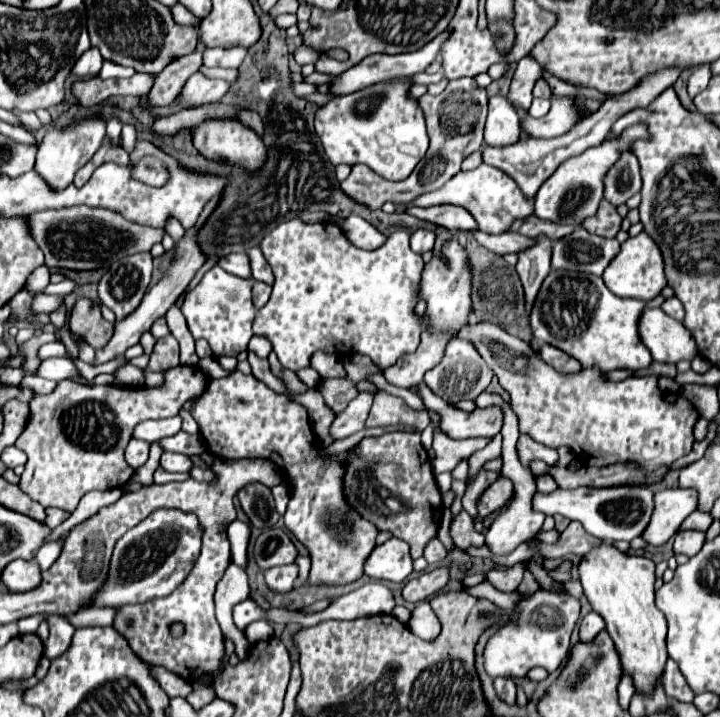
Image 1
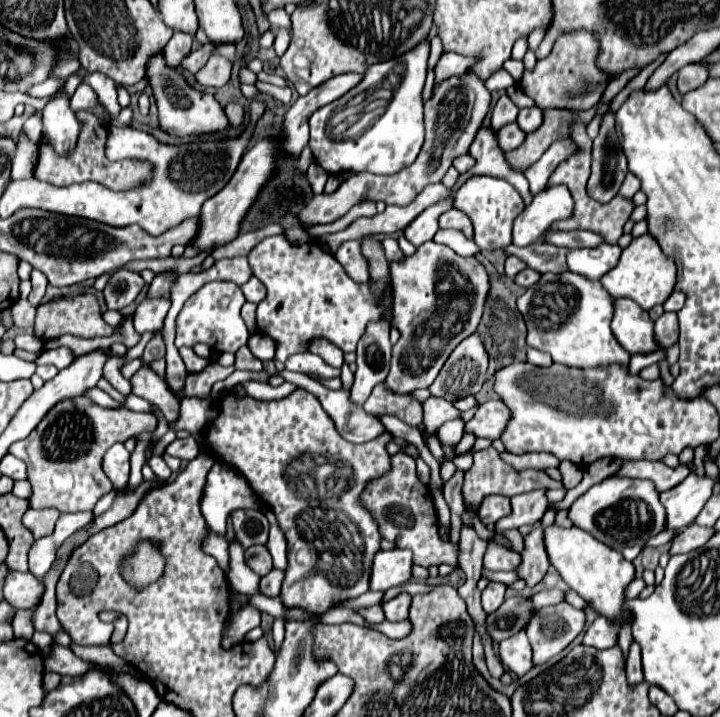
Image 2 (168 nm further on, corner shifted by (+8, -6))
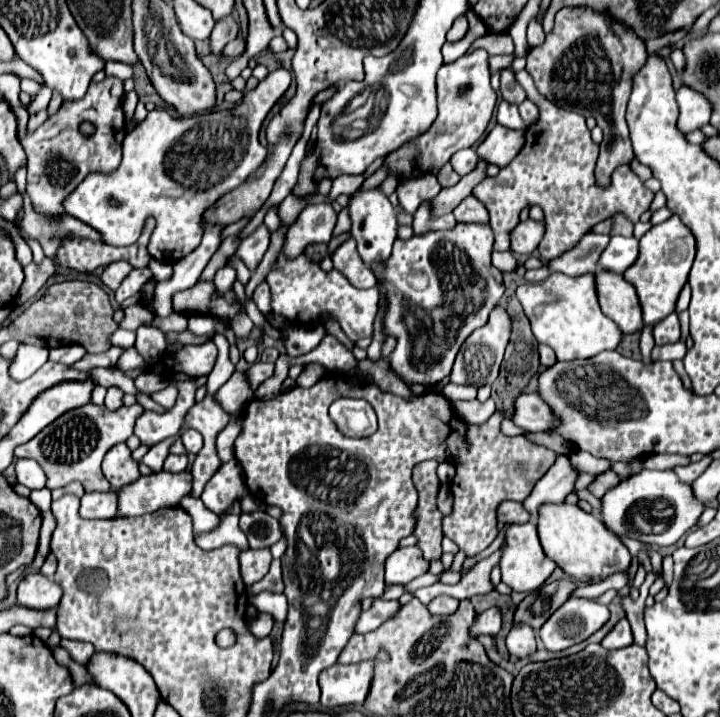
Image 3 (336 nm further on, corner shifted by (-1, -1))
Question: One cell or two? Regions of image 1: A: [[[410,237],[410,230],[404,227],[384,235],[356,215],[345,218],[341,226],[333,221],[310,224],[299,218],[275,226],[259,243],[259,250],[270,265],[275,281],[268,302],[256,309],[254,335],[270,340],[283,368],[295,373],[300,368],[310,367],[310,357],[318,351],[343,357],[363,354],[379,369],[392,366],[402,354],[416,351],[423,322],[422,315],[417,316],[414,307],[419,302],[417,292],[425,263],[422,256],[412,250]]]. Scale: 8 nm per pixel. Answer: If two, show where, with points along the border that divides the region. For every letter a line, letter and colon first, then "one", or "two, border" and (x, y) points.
A: two, border (341, 226), (343, 235), (360, 249), (377, 248), (387, 235)

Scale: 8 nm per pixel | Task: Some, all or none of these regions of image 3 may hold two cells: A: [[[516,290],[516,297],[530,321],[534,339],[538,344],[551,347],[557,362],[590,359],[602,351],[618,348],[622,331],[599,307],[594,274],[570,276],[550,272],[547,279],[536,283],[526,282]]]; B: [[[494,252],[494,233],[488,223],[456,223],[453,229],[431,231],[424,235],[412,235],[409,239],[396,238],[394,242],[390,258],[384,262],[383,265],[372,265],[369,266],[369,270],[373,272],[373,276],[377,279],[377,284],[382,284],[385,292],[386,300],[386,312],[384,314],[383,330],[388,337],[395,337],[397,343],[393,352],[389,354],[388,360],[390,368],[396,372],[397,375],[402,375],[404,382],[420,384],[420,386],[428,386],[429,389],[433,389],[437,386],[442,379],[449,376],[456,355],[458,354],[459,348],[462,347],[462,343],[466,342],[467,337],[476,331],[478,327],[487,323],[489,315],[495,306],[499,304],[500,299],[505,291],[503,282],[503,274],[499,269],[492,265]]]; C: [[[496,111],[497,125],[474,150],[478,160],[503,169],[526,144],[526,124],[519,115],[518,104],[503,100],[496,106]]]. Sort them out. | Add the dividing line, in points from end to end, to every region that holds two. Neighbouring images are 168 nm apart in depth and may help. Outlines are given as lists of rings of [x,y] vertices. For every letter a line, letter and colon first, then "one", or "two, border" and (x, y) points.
A: one
B: one
C: two, border (497, 124), (502, 124), (511, 129), (524, 130)

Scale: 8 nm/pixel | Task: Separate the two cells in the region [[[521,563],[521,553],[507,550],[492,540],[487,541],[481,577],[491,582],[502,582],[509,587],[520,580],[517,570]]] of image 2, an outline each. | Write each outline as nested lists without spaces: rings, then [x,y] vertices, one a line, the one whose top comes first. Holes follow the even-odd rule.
[[[487,541],[487,547],[483,556],[483,567],[492,572],[517,571],[522,563],[521,553],[507,550],[506,548]]]
[[[484,567],[482,569],[482,576],[489,581],[493,582],[502,582],[506,586],[514,584],[516,581],[520,580],[517,571],[501,571],[501,572],[492,572],[491,570],[486,570]]]

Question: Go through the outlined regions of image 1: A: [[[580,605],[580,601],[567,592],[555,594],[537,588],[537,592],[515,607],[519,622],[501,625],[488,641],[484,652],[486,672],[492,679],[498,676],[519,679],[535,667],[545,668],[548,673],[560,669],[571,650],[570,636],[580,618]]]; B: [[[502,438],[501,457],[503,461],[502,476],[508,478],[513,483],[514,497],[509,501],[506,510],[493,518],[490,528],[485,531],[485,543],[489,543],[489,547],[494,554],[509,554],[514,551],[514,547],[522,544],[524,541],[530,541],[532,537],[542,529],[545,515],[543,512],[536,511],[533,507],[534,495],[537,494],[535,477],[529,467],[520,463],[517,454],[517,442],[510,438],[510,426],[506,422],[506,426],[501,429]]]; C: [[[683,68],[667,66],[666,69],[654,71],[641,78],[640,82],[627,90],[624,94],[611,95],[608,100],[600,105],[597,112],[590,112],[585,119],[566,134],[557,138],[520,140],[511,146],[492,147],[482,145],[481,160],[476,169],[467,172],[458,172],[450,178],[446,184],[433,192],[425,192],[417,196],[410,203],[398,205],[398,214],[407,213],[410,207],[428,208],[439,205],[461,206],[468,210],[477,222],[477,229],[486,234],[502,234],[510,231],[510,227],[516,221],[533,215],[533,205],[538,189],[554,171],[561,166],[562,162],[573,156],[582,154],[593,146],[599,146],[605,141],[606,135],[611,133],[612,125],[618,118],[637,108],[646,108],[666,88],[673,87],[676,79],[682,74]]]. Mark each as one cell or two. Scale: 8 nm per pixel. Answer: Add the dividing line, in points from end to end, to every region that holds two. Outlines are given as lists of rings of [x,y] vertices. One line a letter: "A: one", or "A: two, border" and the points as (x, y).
A: one
B: one
C: two, border (482, 163), (501, 169), (533, 200)

